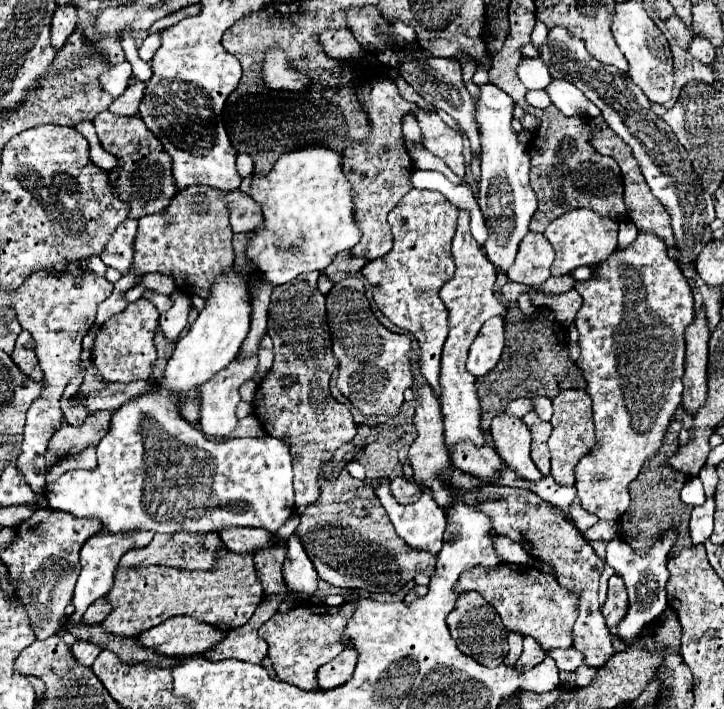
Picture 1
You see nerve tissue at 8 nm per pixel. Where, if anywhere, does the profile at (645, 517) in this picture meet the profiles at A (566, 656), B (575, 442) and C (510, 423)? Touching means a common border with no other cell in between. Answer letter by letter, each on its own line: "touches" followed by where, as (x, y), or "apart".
A: apart
B: apart
C: apart

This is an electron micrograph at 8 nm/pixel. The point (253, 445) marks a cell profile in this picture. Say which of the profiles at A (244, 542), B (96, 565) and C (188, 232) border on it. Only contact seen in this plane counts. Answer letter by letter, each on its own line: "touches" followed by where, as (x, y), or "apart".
A: touches (259, 527)
B: touches (127, 531)
C: touches (216, 280)

